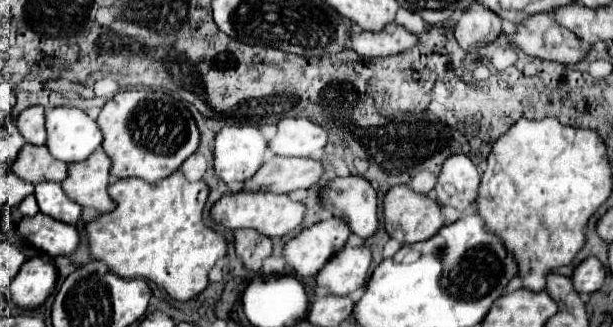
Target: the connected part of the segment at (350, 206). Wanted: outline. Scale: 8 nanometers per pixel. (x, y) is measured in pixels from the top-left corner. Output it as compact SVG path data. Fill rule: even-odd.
M360 176L330 182L322 194L322 204L330 214L348 220L350 230L362 240L376 234L380 226L378 194L370 182Z

